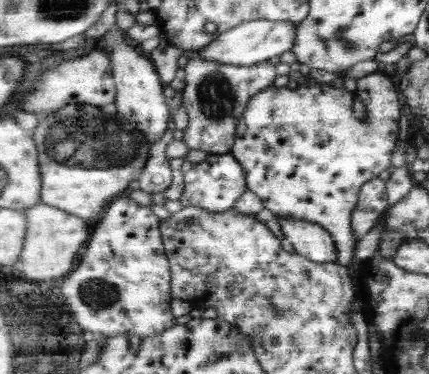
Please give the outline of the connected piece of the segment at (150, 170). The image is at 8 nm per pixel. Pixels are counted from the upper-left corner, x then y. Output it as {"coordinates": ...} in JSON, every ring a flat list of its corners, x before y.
{"coordinates":[[170,121,169,130,150,147,150,159,142,171,142,175,133,183,133,187,146,191,146,193,160,193,168,189,172,181,172,169,169,164,170,158,166,156,166,146,174,139,173,131,176,129,175,123]]}

